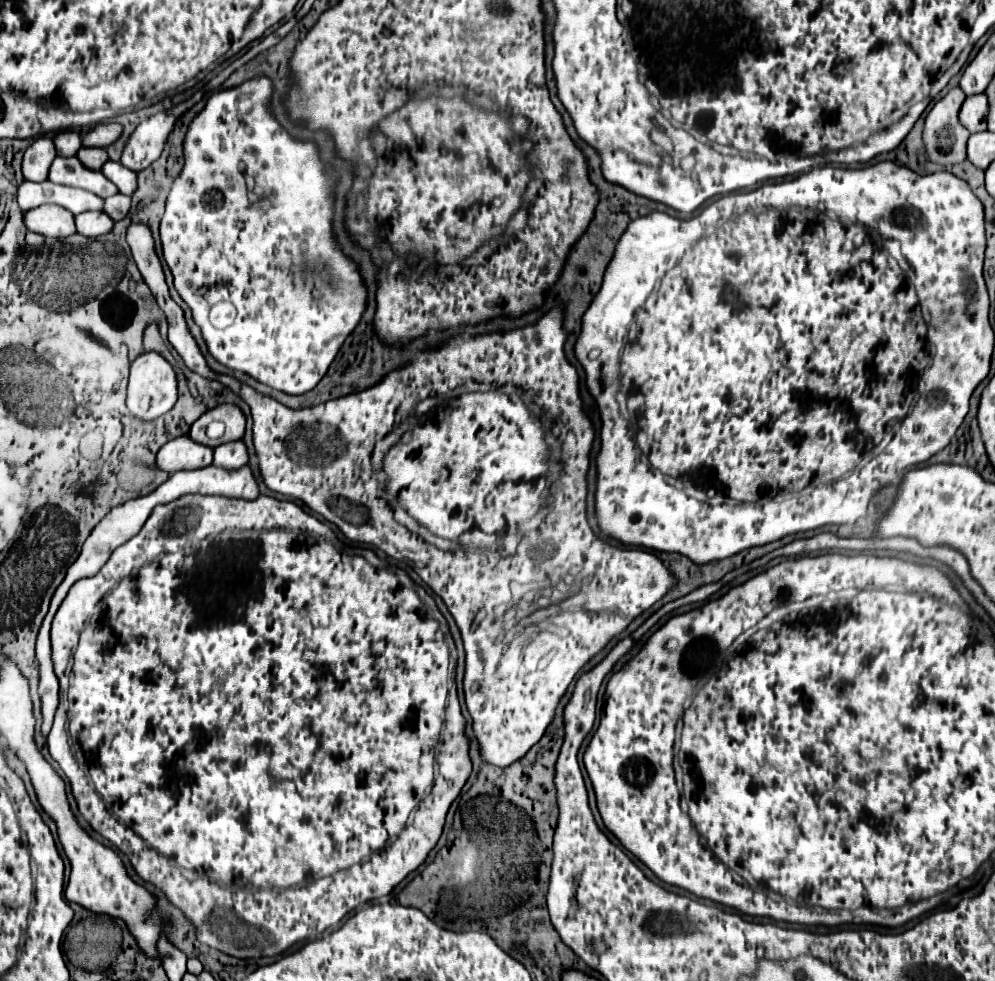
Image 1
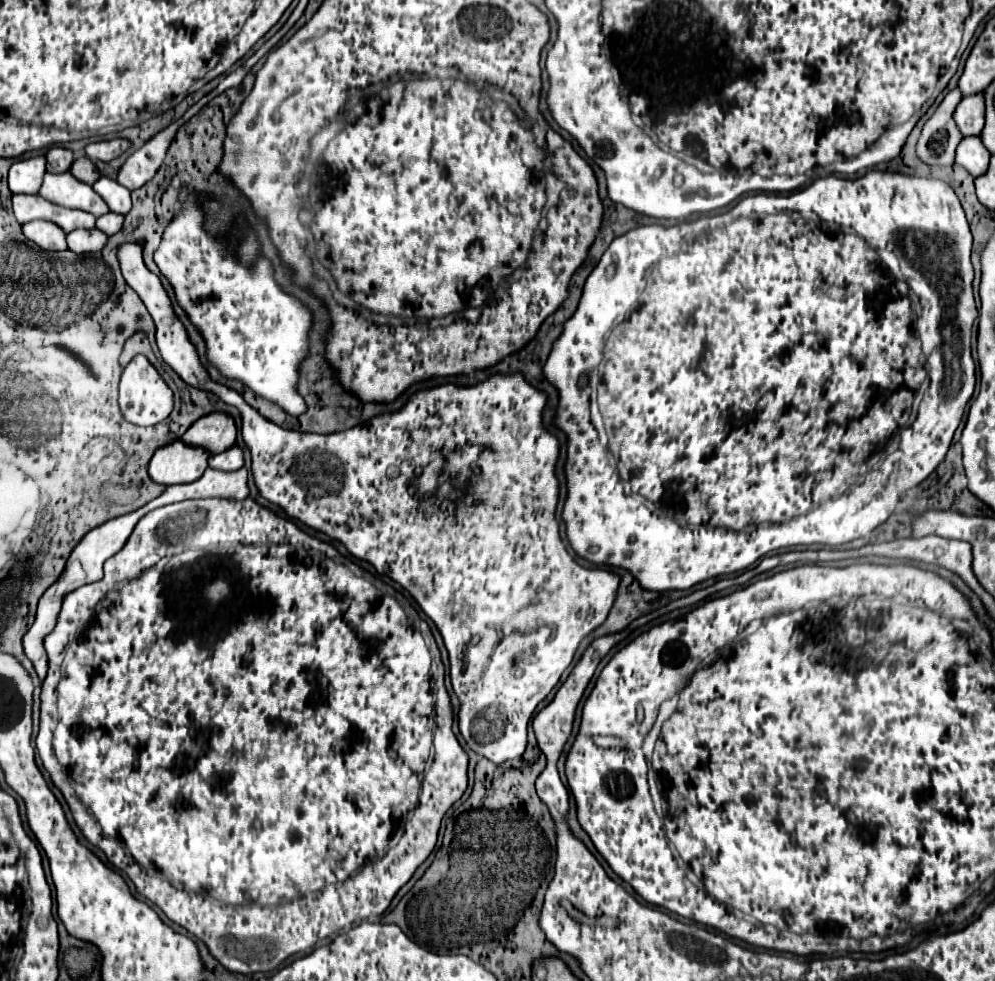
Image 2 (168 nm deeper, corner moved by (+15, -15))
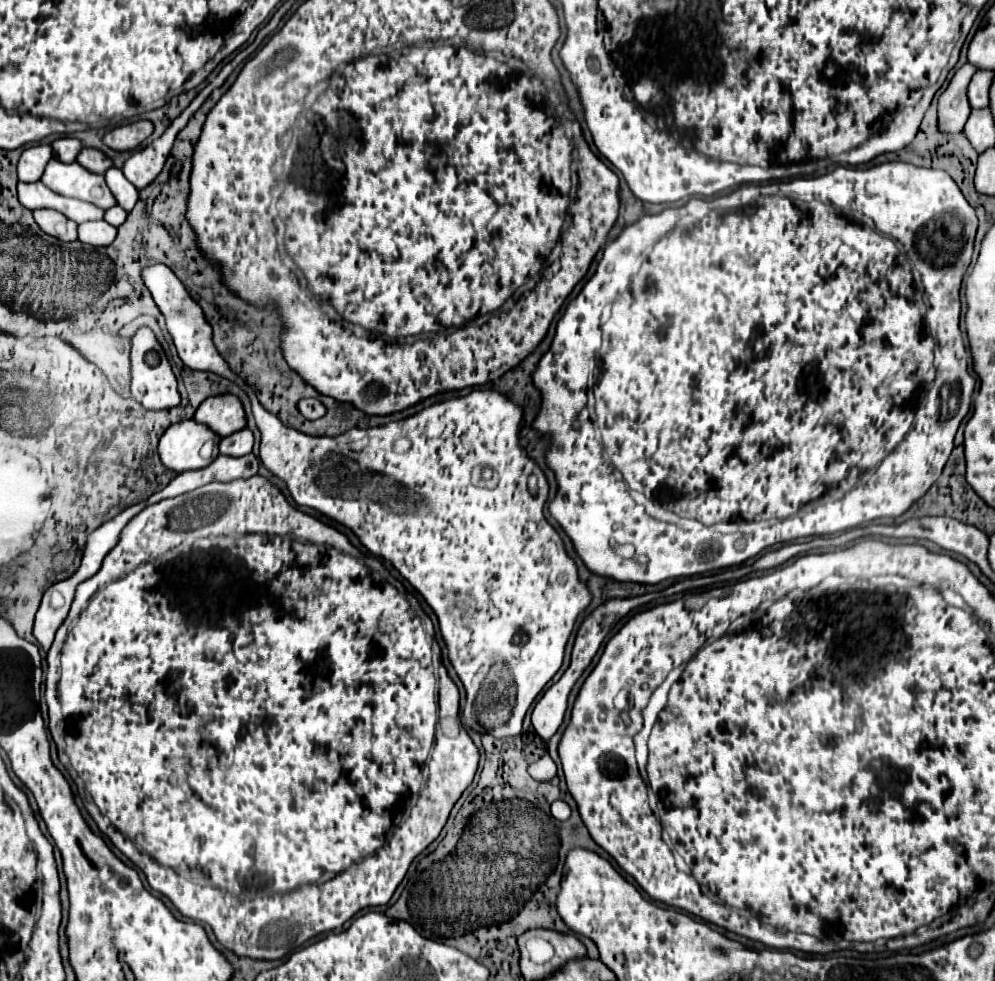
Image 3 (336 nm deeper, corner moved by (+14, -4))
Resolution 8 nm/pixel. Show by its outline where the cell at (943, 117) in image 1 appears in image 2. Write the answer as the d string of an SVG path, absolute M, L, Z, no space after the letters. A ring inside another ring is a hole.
M953 89L939 103L935 113L923 125L917 141L917 157L927 165L953 165L955 149L963 139L953 123L953 111L961 101L961 91Z

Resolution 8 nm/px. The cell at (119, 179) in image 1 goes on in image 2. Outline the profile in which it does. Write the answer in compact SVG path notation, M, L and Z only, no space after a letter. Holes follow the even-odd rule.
M99 177L93 183L93 189L103 197L103 201L109 205L109 209L113 213L125 215L131 211L131 193L117 181L113 181L109 177Z

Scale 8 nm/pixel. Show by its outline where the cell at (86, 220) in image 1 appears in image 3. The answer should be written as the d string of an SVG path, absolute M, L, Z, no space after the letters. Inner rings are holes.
M104 220L84 222L78 226L78 240L90 246L110 246L116 238L116 228Z

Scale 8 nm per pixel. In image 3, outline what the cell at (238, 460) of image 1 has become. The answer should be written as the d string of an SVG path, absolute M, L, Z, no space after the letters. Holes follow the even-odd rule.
M244 428L240 432L234 432L226 438L222 438L220 442L220 454L230 454L230 456L242 456L242 454L250 454L254 446L254 434L252 430Z

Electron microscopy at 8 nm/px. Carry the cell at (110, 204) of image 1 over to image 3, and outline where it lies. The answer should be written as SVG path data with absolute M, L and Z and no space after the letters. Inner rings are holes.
M112 206L110 210L106 210L104 220L106 220L108 224L112 224L112 226L120 226L120 224L124 224L126 216L128 216L128 214L126 214L124 208L120 208L120 206Z

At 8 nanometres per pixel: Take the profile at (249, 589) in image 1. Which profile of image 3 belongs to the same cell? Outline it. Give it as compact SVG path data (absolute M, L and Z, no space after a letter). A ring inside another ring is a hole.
M256 474L252 478L232 480L232 482L226 482L226 484L212 482L212 484L206 484L202 488L196 488L196 490L192 490L188 494L182 494L178 498L168 498L168 500L162 500L162 502L158 502L154 506L146 506L138 516L134 516L134 520L130 524L126 524L126 528L120 534L118 544L110 550L110 554L106 554L100 572L94 574L92 578L84 580L82 584L78 584L76 598L74 598L68 613L68 620L58 628L54 641L47 653L48 668L45 680L45 699L49 714L48 730L50 730L52 739L57 746L58 756L68 756L66 769L77 786L78 795L82 798L87 811L96 822L100 832L106 834L112 840L112 844L146 874L148 884L156 892L160 892L162 896L170 898L170 902L184 916L188 916L188 918L192 918L196 922L210 924L214 934L216 934L216 938L218 938L218 942L222 946L226 946L228 950L236 952L238 956L248 956L248 958L258 958L258 960L280 960L286 954L292 954L294 950L298 950L310 938L314 938L314 936L318 936L322 932L332 932L332 930L342 928L358 910L368 908L368 906L388 904L392 894L394 894L394 890L398 888L398 884L402 882L404 874L408 872L408 866L412 864L412 860L422 850L426 850L430 846L430 842L434 842L438 838L438 834L442 832L442 828L444 828L444 824L446 824L446 820L450 816L450 810L454 808L454 804L458 802L462 792L472 784L476 768L478 768L478 760L480 760L480 750L476 748L476 744L472 742L472 738L468 736L466 728L460 722L459 690L449 677L445 666L440 666L439 668L440 679L434 678L432 656L441 657L441 650L434 638L435 631L431 619L422 611L421 617L416 616L412 612L408 600L392 584L388 584L388 582L384 582L380 578L374 578L366 564L362 564L360 560L354 560L354 556L348 554L348 552L342 552L342 548L334 548L334 544L342 544L340 540L344 544L348 544L344 540L344 534L340 534L336 528L332 528L332 526L328 526L328 524L304 514L303 511L284 498L284 494L280 492L278 486L270 484L270 480L260 476L260 474ZM200 552L202 552L202 556L198 556ZM312 558L318 560L318 562L316 564L304 564L306 560L312 560ZM172 580L184 580L184 582L172 582ZM108 586L112 586L112 588L108 588ZM210 588L212 588L212 594L210 594ZM78 612L82 612L82 614L78 616ZM72 622L74 622L74 628L68 626ZM68 628L70 628L70 632L68 632ZM439 680L440 690L438 690ZM59 684L60 690L58 689ZM444 696L446 696L446 700L442 700ZM438 706L440 706L440 710L438 710ZM62 712L64 712L64 716ZM418 740L420 742L424 742L424 740L432 742L434 740L434 744L430 744L430 756L426 756L426 760L418 760L418 752L422 752L422 748L418 748ZM422 766L424 766L423 771ZM316 882L320 882L320 884L316 884Z

